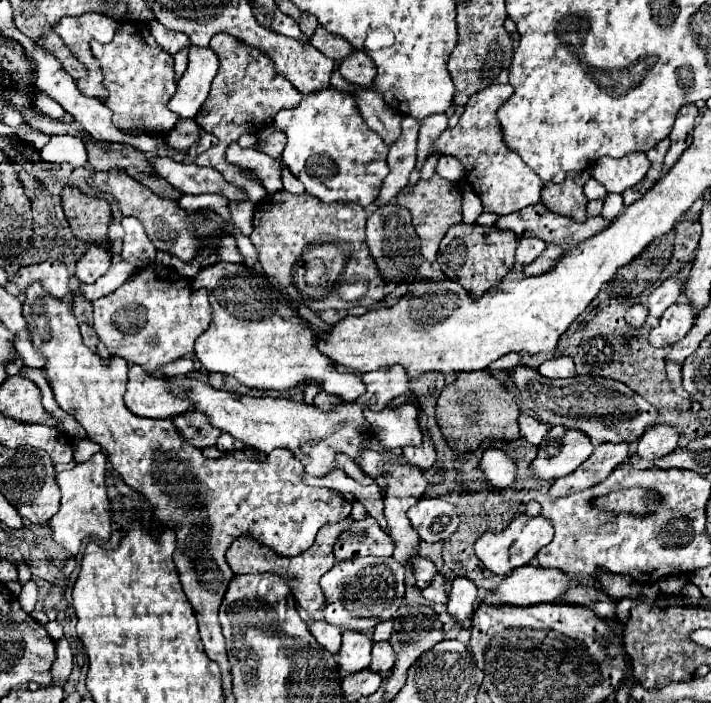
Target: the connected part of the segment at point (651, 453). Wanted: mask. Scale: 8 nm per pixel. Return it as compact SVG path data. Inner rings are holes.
M653 425L637 441L637 455L647 461L665 457L677 449L677 439L679 439L679 433L673 427Z

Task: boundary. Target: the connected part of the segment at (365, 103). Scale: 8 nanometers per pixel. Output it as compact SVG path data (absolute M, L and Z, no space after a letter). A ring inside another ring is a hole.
M337 69L331 75L331 85L339 91L347 91L349 95L355 95L357 107L359 107L365 123L373 131L377 131L387 145L395 143L395 139L399 137L399 131L401 131L401 115L395 113L391 107L387 107L387 103L383 101L383 97L377 91L363 89L363 87L347 83L339 75Z

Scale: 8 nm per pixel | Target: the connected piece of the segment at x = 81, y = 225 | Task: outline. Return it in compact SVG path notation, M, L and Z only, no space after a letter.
M65 187L63 211L73 235L85 243L109 243L109 223L113 221L111 207L105 199L95 199L81 193L77 187Z

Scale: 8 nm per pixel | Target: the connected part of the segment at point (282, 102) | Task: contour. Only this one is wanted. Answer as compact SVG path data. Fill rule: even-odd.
M217 33L211 39L209 47L219 57L219 73L215 75L211 91L209 91L209 97L203 103L201 111L197 113L195 121L203 131L213 133L219 139L219 143L215 147L211 147L209 151L197 155L197 165L217 169L229 183L235 183L235 185L243 187L249 201L259 203L259 201L265 199L267 191L263 189L263 185L259 181L251 179L239 167L231 165L225 159L225 151L241 135L245 135L245 133L257 135L259 131L269 127L273 123L275 115L279 113L279 109L297 107L299 101L303 99L303 95L287 79L277 75L273 61L261 49L251 47L247 43L241 43L241 41L237 41L235 37L231 37L227 33Z

